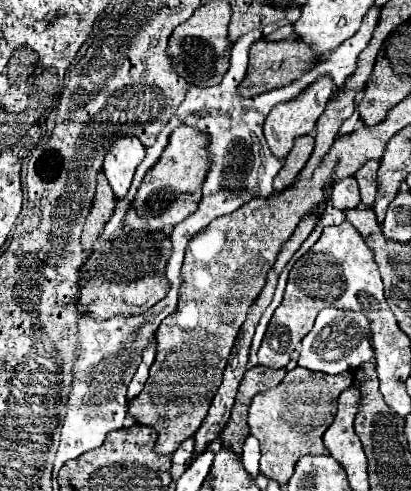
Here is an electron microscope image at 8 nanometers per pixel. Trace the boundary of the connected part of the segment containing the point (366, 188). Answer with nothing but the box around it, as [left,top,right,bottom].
[355,160,379,208]

